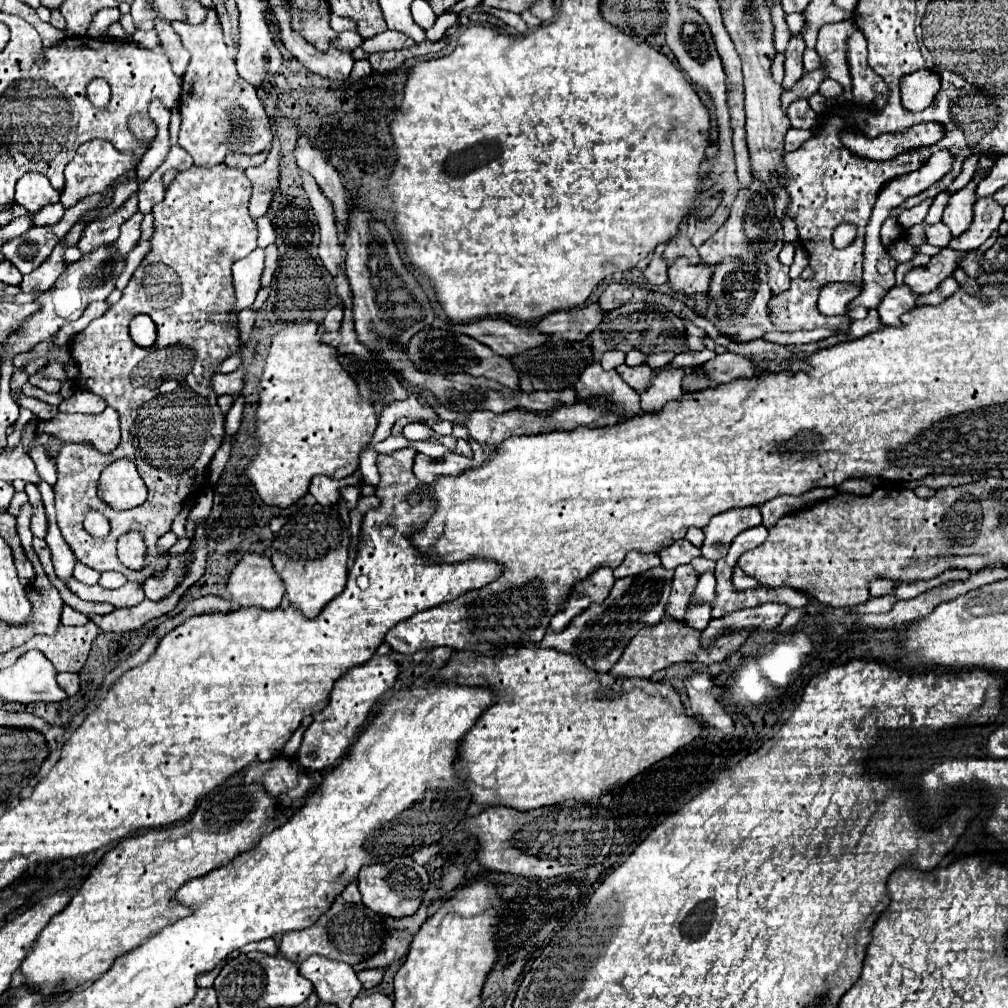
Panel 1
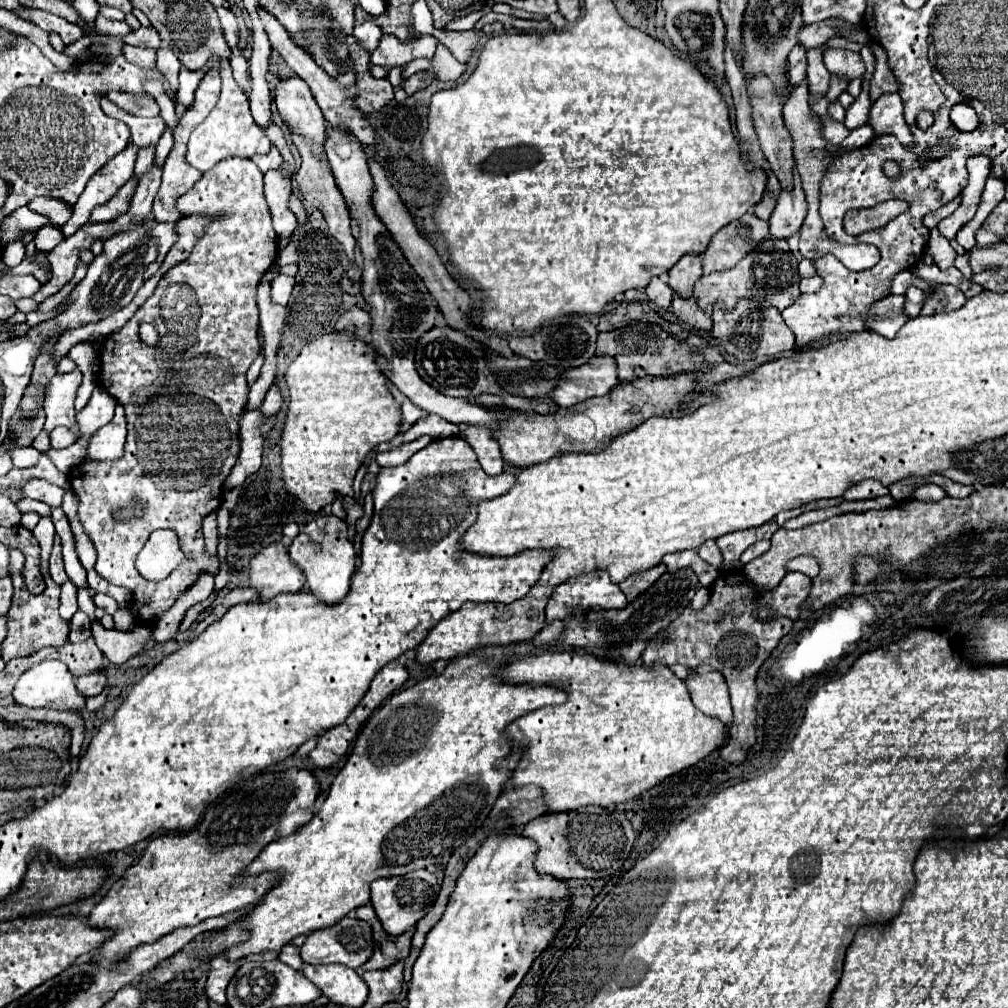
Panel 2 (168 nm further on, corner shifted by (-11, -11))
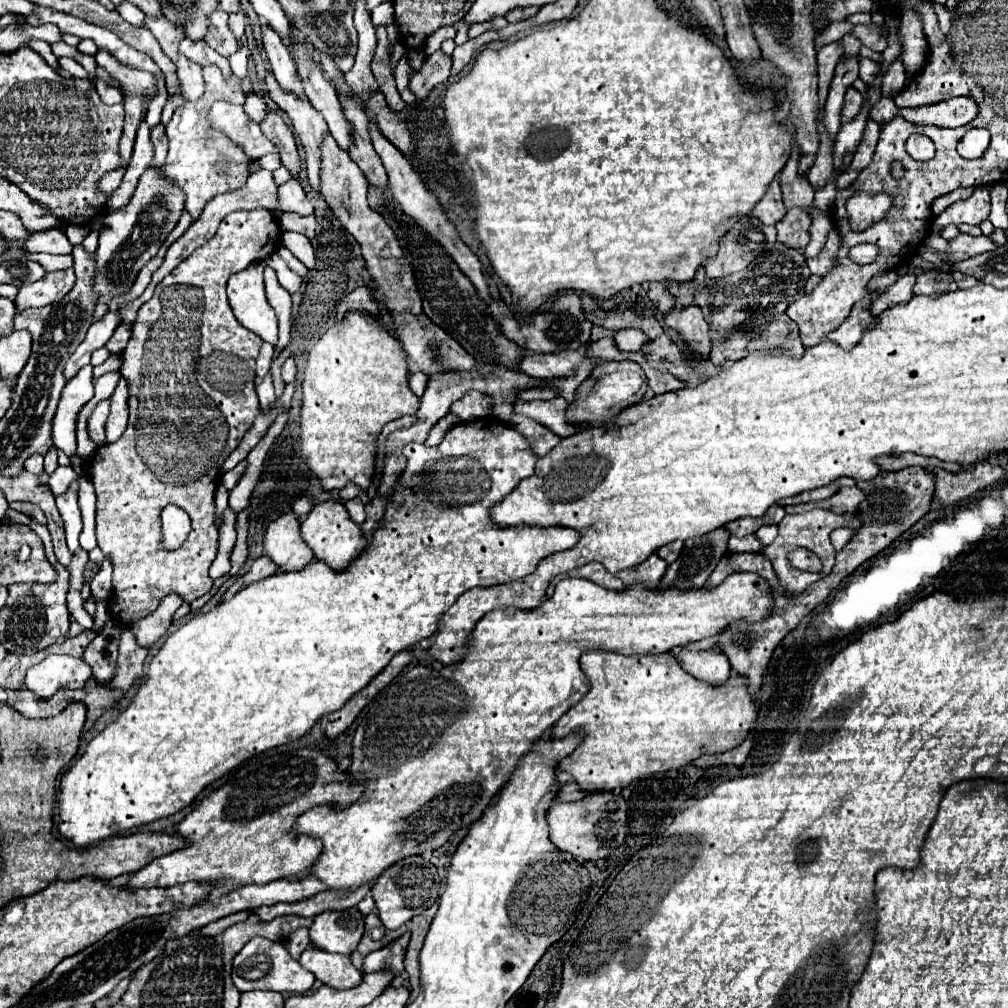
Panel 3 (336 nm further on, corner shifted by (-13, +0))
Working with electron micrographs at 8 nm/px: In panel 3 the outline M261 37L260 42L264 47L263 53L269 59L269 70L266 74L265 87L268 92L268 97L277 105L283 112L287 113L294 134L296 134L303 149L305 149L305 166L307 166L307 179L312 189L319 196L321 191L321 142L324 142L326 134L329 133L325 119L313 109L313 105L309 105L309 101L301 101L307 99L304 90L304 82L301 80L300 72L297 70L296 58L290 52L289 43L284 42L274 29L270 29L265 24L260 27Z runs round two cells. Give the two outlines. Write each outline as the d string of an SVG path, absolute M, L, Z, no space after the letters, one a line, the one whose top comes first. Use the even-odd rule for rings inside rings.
M265 24L260 27L260 42L264 47L263 53L269 59L269 69L274 80L285 89L285 92L293 93L300 99L307 99L304 90L304 82L297 70L296 58L290 52L289 43L284 42L274 29Z
M270 69L266 74L265 87L268 97L283 112L287 113L294 134L296 134L303 149L305 149L305 166L307 179L312 189L319 196L321 191L321 142L324 142L329 133L325 119L309 105L309 101L301 101L293 93L285 92L276 80Z

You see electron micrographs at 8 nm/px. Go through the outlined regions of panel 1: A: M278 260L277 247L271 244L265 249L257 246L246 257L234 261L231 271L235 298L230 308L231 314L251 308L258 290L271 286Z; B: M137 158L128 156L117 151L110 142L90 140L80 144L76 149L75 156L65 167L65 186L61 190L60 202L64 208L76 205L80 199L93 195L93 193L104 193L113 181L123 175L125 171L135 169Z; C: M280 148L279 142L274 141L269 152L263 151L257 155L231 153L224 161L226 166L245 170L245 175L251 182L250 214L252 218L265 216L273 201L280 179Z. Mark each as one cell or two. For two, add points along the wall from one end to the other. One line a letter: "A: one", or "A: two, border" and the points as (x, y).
A: two, border (264, 249), (263, 269), (260, 275), (261, 287)
B: one
C: two, border (268, 152), (259, 165), (248, 167), (245, 170)

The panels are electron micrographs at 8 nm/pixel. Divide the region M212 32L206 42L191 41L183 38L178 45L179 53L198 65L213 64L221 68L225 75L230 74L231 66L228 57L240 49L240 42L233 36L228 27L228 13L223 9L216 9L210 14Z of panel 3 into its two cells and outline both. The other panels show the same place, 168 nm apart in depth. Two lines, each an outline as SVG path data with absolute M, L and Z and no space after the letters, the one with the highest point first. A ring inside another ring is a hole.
M218 8L214 13L210 14L210 20L212 21L213 30L206 38L207 45L225 58L238 52L240 42L233 36L228 27L228 13Z
M183 38L178 45L179 53L184 57L197 63L198 65L213 64L221 68L222 73L225 75L230 74L231 66L228 58L219 55L217 51L207 45L204 41L191 41L191 39Z

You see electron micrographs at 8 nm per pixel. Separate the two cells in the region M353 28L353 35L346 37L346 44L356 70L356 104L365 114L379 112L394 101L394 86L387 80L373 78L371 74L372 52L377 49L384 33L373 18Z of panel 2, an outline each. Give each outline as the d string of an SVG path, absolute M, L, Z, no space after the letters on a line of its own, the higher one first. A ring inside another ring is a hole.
M373 18L361 24L356 24L353 28L352 36L360 40L360 43L362 43L366 49L369 49L371 53L377 49L379 40L381 40L381 36L384 33L381 28L377 26Z
M352 35L346 37L348 52L356 70L356 104L366 113L379 112L394 101L394 86L387 80L377 80L371 74L372 53Z

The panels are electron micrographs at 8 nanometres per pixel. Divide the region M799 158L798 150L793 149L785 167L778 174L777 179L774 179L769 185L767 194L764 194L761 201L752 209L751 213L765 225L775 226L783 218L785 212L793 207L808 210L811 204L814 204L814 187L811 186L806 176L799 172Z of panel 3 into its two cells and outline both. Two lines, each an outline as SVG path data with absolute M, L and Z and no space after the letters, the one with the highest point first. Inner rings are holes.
M793 149L785 167L778 174L782 198L786 209L802 207L805 210L814 204L814 187L806 176L799 172L799 152Z
M774 179L768 187L767 194L764 194L751 213L765 225L775 226L787 210L783 202L780 182Z

